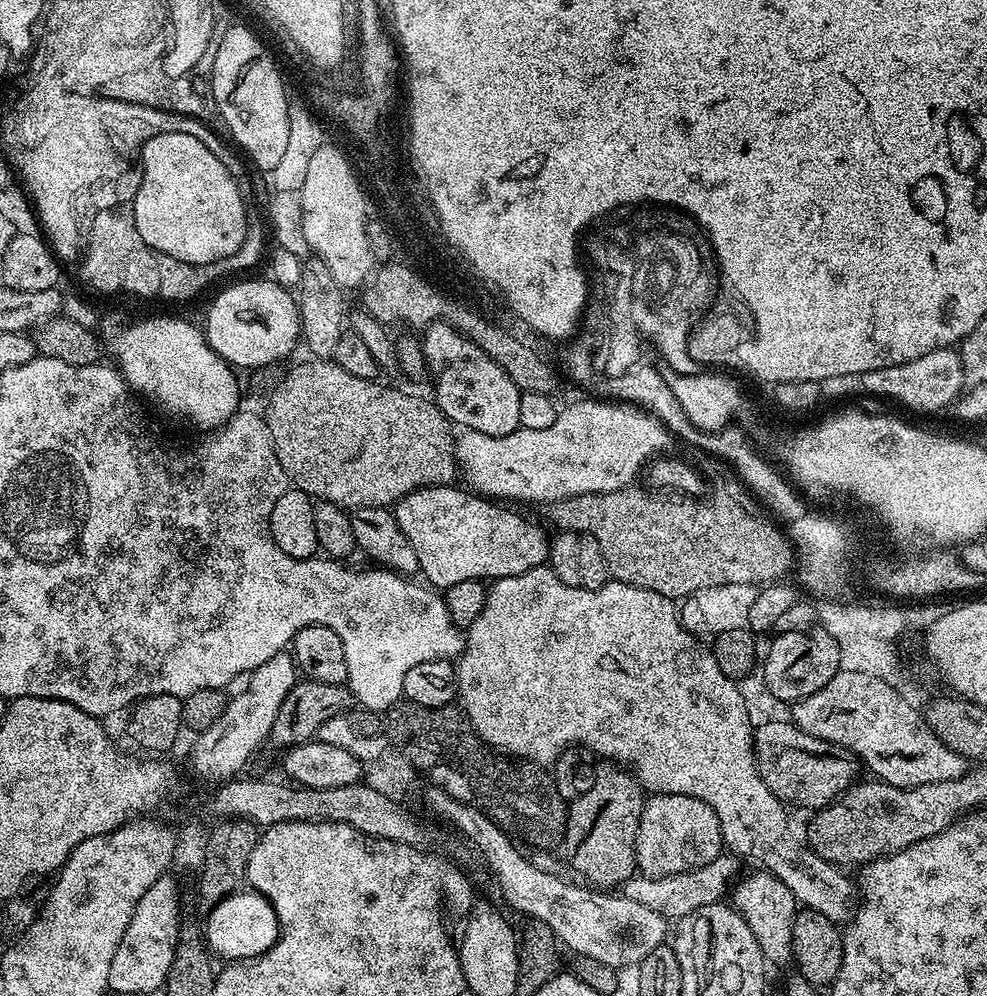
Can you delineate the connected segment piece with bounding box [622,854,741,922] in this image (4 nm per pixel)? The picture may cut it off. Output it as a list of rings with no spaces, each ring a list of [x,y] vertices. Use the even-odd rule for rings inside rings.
[[[721,854],[718,858],[714,858],[714,862],[706,862],[706,866],[698,866],[682,874],[658,877],[637,874],[622,885],[622,895],[641,906],[646,906],[649,910],[654,910],[668,922],[675,922],[702,906],[721,903],[729,895],[737,879],[736,871],[740,868],[739,863],[741,864],[741,861],[735,855]]]

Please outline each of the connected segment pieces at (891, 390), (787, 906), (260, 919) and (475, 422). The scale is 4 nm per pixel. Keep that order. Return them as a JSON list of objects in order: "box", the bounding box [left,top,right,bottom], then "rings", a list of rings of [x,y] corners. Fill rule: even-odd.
[{"box":[859,347,965,412],"rings":[[[955,347],[939,348],[930,354],[922,354],[922,358],[902,362],[898,366],[862,372],[859,377],[861,393],[869,392],[872,396],[893,400],[912,412],[936,412],[948,403],[951,405],[965,387],[964,363],[960,361],[959,351]]]},{"box":[731,870,798,964],"rings":[[[756,870],[753,876],[742,880],[731,889],[731,907],[739,912],[746,926],[750,926],[765,961],[772,963],[773,960],[776,964],[789,963],[792,960],[792,934],[798,911],[794,894],[778,877],[767,870]]]},{"box":[205,890,279,962],"rings":[[[238,890],[234,895],[227,896],[222,902],[213,905],[206,920],[205,945],[211,953],[218,953],[222,957],[235,962],[237,960],[256,959],[262,953],[268,952],[279,936],[279,924],[272,904],[255,890]]]},{"box":[422,322,521,436],"rings":[[[437,322],[423,329],[422,336],[424,363],[428,365],[431,379],[436,379],[434,402],[443,410],[449,422],[457,429],[491,436],[505,436],[520,427],[518,402],[521,390],[514,386],[510,374],[506,374],[506,370],[502,370],[502,366],[498,366],[490,354],[486,354],[469,336],[462,335],[454,325],[447,322]]]}]

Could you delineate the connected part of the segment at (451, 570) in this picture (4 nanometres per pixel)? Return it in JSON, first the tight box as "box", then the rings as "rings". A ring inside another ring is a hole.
{"box":[394,487,549,590],"rings":[[[456,487],[418,488],[394,506],[398,526],[410,538],[410,546],[418,554],[420,572],[429,585],[443,590],[454,586],[454,582],[488,582],[501,576],[517,576],[547,561],[549,533],[544,533],[534,521],[511,512],[511,507]]]}

